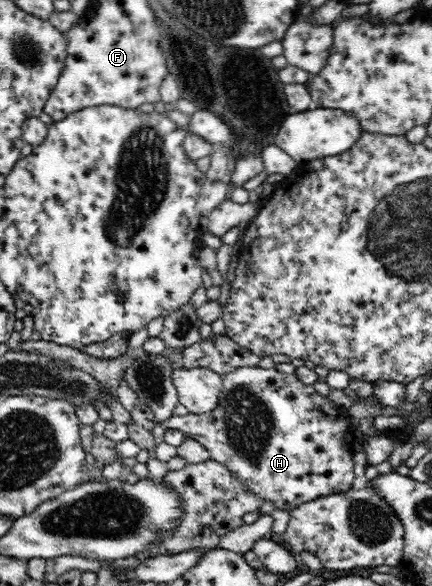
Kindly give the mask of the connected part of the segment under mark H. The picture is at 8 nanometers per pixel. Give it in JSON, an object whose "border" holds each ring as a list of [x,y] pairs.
{"border":[[[257,365],[238,368],[224,375],[222,383],[218,407],[209,415],[172,416],[158,423],[166,430],[179,430],[197,440],[210,452],[212,460],[224,463],[238,474],[248,491],[256,493],[260,499],[272,500],[276,508],[291,511],[310,500],[348,492],[357,484],[352,454],[358,446],[344,440],[344,436],[354,429],[347,420],[346,409],[336,408],[328,398],[319,396],[311,385],[303,384],[294,374],[282,374],[274,368],[259,368]]]}

